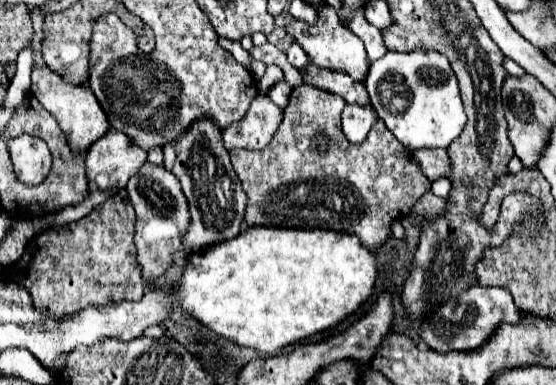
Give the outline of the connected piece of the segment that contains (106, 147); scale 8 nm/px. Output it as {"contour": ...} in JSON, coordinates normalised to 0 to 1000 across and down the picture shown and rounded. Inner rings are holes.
{"contour":[[[196,338],[185,358],[178,358],[156,395],[153,410],[153,431],[156,431],[156,468],[160,468],[160,509],[135,535],[117,535],[113,545],[106,545],[99,561],[81,561],[74,577],[63,571],[63,597],[74,592],[88,592],[88,587],[110,587],[110,582],[124,582],[124,577],[138,577],[153,561],[164,556],[164,545],[171,545],[174,535],[182,535],[200,504],[214,499],[218,488],[228,483],[228,468],[261,426],[264,416],[264,395],[257,395],[254,384],[246,384],[246,374],[239,374],[239,364],[232,364],[221,343],[210,338]]]}

